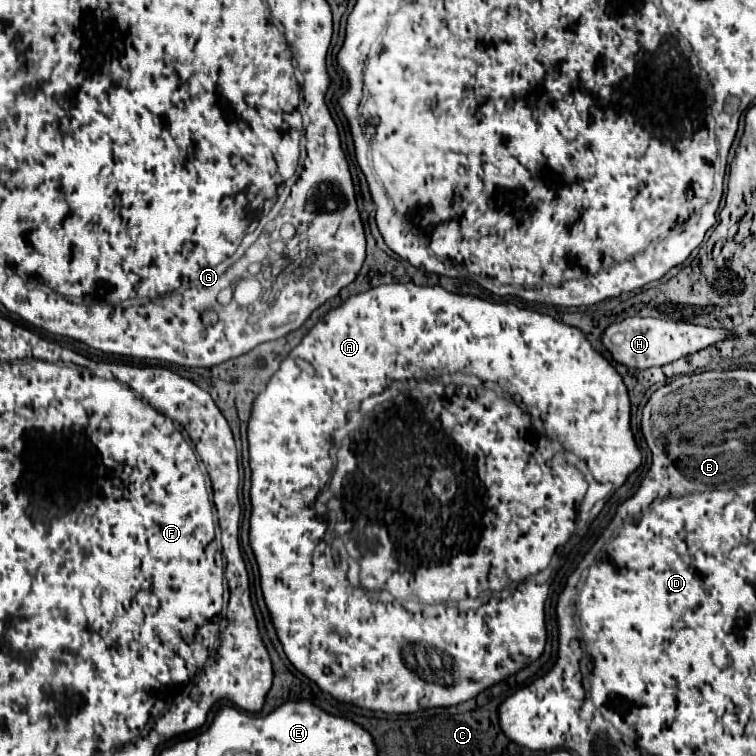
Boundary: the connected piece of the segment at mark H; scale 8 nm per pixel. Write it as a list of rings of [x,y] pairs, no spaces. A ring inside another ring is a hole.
[[[628,317],[620,323],[610,325],[602,335],[602,343],[612,353],[612,357],[618,363],[624,363],[626,367],[636,367],[636,369],[648,369],[654,365],[672,363],[680,357],[686,357],[704,347],[716,345],[724,339],[736,339],[736,335],[728,329],[710,329],[710,327],[702,327],[702,325],[664,321],[664,319],[652,319],[652,317],[646,317],[646,319]]]

